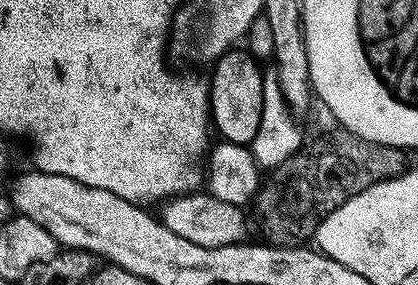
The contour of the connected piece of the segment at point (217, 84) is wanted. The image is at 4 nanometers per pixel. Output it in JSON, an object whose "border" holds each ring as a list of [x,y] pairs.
{"border":[[[233,47],[220,56],[214,67],[213,79],[210,78],[210,116],[214,128],[220,133],[219,137],[228,143],[248,146],[252,144],[255,133],[259,129],[259,121],[262,120],[263,95],[266,85],[265,77],[262,77],[260,62],[241,47]]]}

